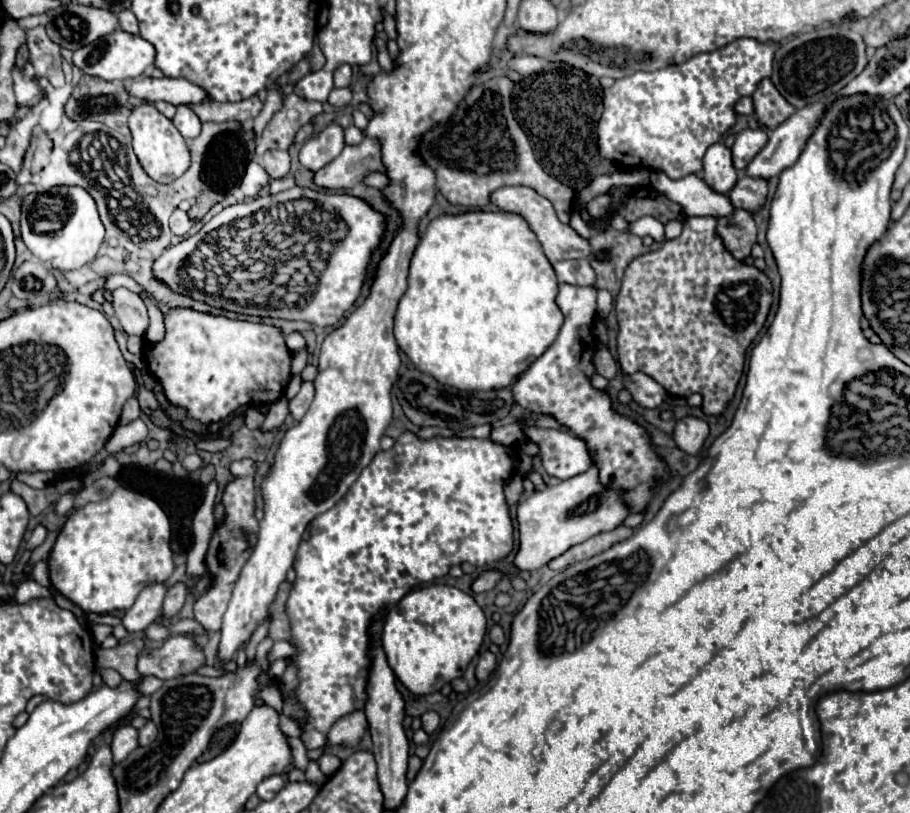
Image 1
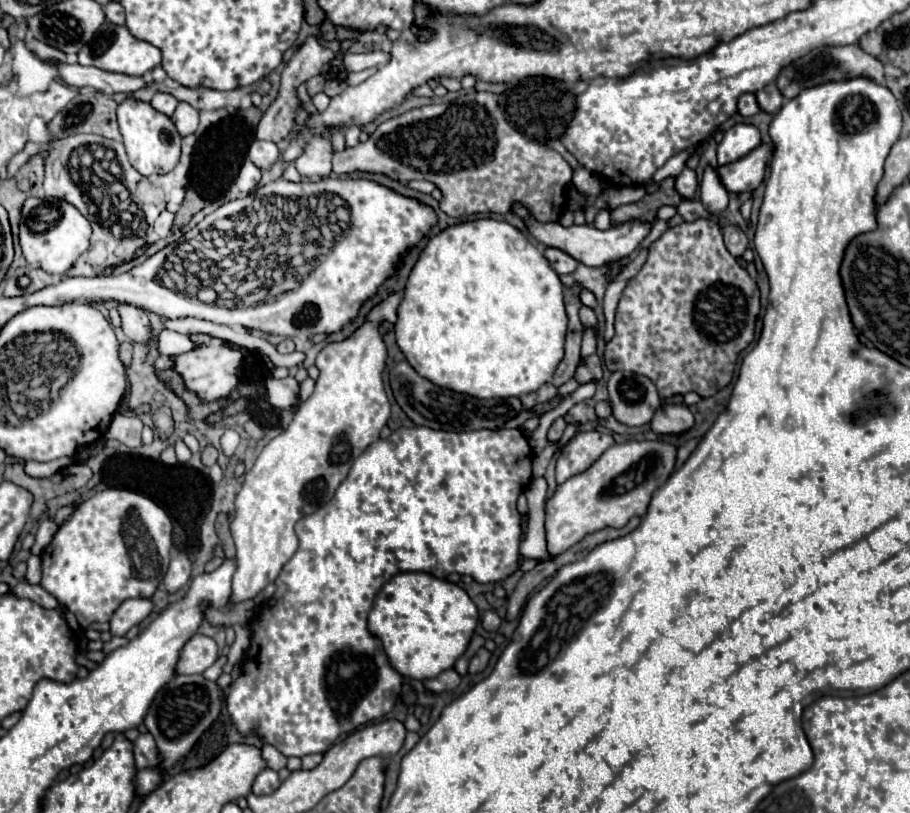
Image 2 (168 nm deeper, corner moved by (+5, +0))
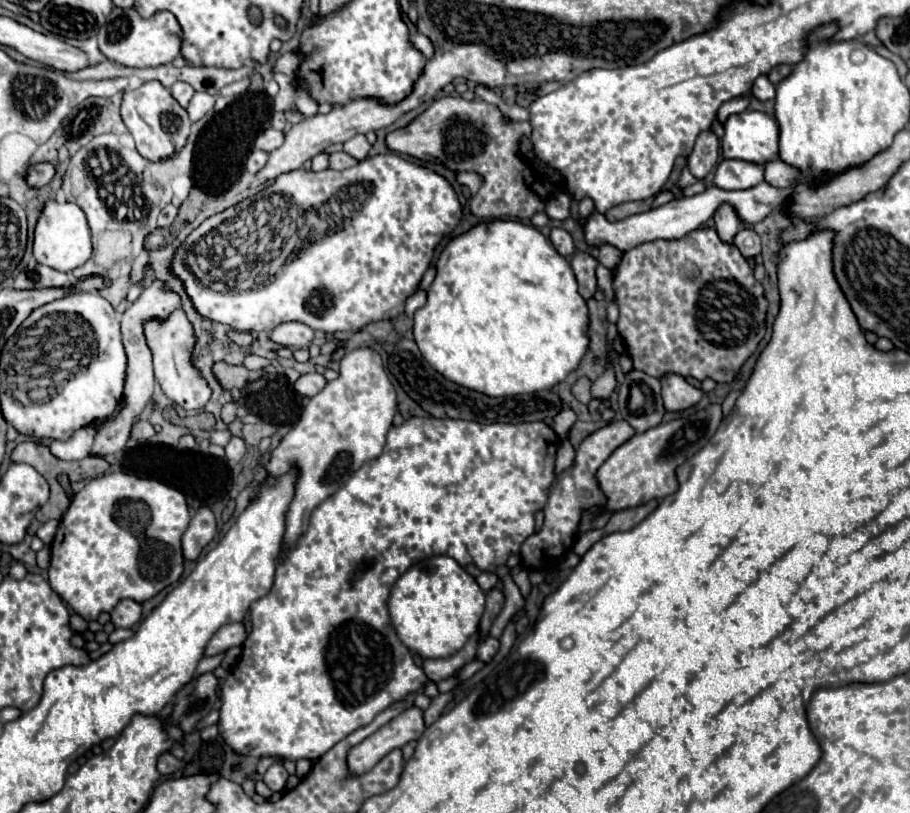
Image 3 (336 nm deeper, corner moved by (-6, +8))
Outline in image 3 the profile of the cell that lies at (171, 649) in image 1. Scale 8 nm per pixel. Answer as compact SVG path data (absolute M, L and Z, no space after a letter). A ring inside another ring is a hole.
M241 622L225 624L207 642L205 656L215 656L215 654L219 654L223 650L229 650L231 646L241 646L245 642L245 638L247 638L247 634L245 634L245 628L243 628Z

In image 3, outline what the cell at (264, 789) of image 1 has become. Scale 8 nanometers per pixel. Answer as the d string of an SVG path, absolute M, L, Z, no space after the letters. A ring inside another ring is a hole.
M273 764L269 766L269 770L265 772L263 776L263 782L273 790L273 792L283 792L285 790L285 784L287 784L287 770L283 768L283 764Z

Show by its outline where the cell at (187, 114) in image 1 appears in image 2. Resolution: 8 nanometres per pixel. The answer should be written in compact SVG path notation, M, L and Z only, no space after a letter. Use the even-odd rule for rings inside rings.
M180 102L176 112L174 112L174 116L172 116L172 122L176 124L176 128L178 128L178 132L182 136L194 134L196 128L198 128L198 110L192 108L186 102Z

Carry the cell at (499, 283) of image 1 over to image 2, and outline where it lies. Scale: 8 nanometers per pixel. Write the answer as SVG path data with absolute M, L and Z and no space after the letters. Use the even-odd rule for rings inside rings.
M482 218L482 220L450 226L450 228L442 230L438 236L430 238L428 246L422 250L422 254L406 282L406 292L404 292L404 298L398 308L398 322L394 326L394 332L396 332L396 342L402 350L402 354L406 356L408 364L420 376L426 376L430 382L434 382L442 388L450 388L454 392L466 392L468 396L474 396L474 398L508 398L508 396L522 396L522 394L536 392L542 384L546 384L554 378L554 372L556 372L560 360L564 358L566 328L568 328L568 316L566 316L566 308L564 308L562 282L560 282L558 274L550 268L542 250L536 244L532 244L520 230L510 226L508 222Z

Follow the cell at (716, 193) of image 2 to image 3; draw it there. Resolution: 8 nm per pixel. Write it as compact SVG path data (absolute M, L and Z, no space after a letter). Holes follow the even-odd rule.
M727 202L719 204L719 208L715 210L713 220L715 220L715 228L717 228L721 240L725 240L725 242L731 242L733 236L741 228L741 220L739 220L735 208L731 204L727 204Z

